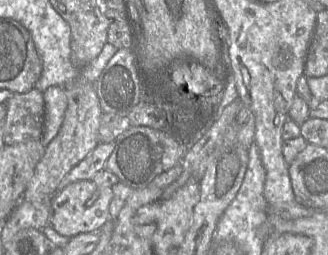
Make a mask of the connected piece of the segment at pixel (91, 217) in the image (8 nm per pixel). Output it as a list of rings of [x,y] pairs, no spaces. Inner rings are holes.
[[[91,180],[71,183],[60,189],[52,198],[49,225],[61,236],[69,238],[82,233],[99,232],[110,219],[109,205],[112,198],[110,186],[97,186]]]

